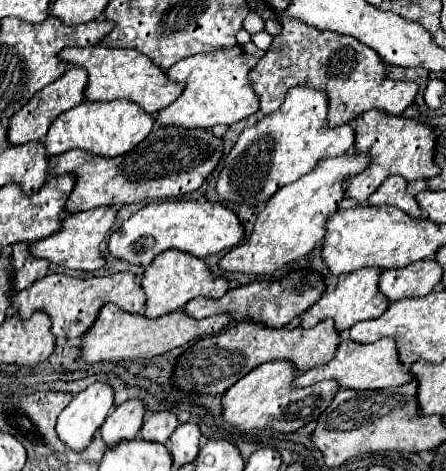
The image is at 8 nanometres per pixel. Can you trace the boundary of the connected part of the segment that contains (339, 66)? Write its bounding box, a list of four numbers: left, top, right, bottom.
[249,16,419,128]

